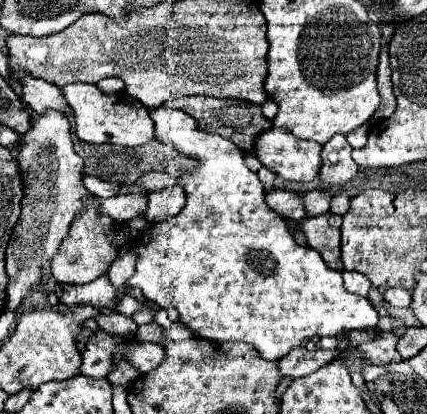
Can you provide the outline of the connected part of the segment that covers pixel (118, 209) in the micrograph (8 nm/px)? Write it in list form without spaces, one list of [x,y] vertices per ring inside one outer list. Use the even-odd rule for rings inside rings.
[[[118,195],[116,199],[98,199],[102,213],[110,215],[114,221],[128,221],[132,217],[142,217],[146,211],[146,197],[142,195]]]

